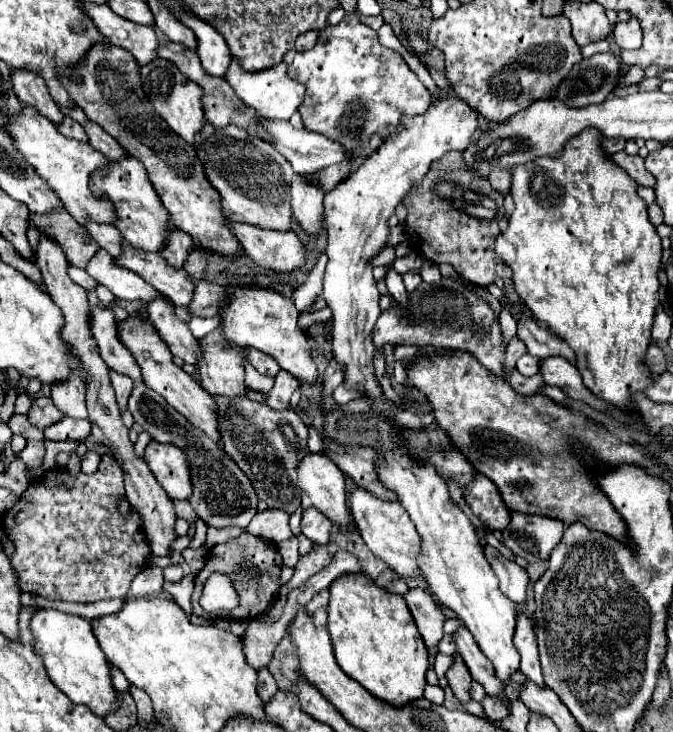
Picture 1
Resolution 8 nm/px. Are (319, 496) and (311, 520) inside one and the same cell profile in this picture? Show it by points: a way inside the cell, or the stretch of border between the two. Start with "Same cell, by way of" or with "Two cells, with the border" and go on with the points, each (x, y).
Two cells, with the border (303, 512), (306, 512), (308, 509), (311, 508), (317, 509), (320, 513), (323, 513), (323, 516), (328, 517), (328, 519), (333, 523), (333, 528)

